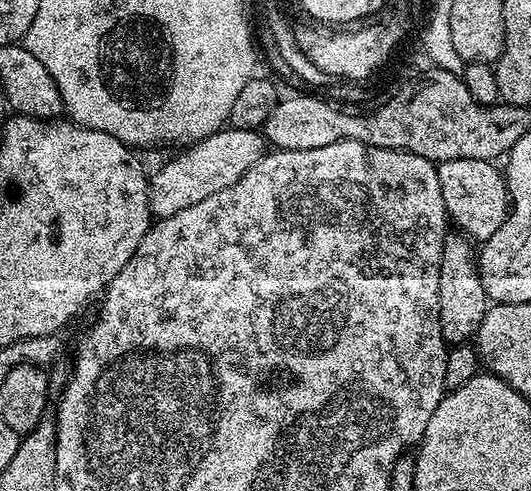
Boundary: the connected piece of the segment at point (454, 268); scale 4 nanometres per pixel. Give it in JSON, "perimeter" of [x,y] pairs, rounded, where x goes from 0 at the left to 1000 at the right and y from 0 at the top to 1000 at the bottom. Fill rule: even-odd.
{"perimeter":[[[866,470],[840,473],[827,536],[827,666],[834,674],[834,690],[847,705],[874,703],[896,688],[925,619],[917,593],[910,593],[900,532],[885,485]]]}

